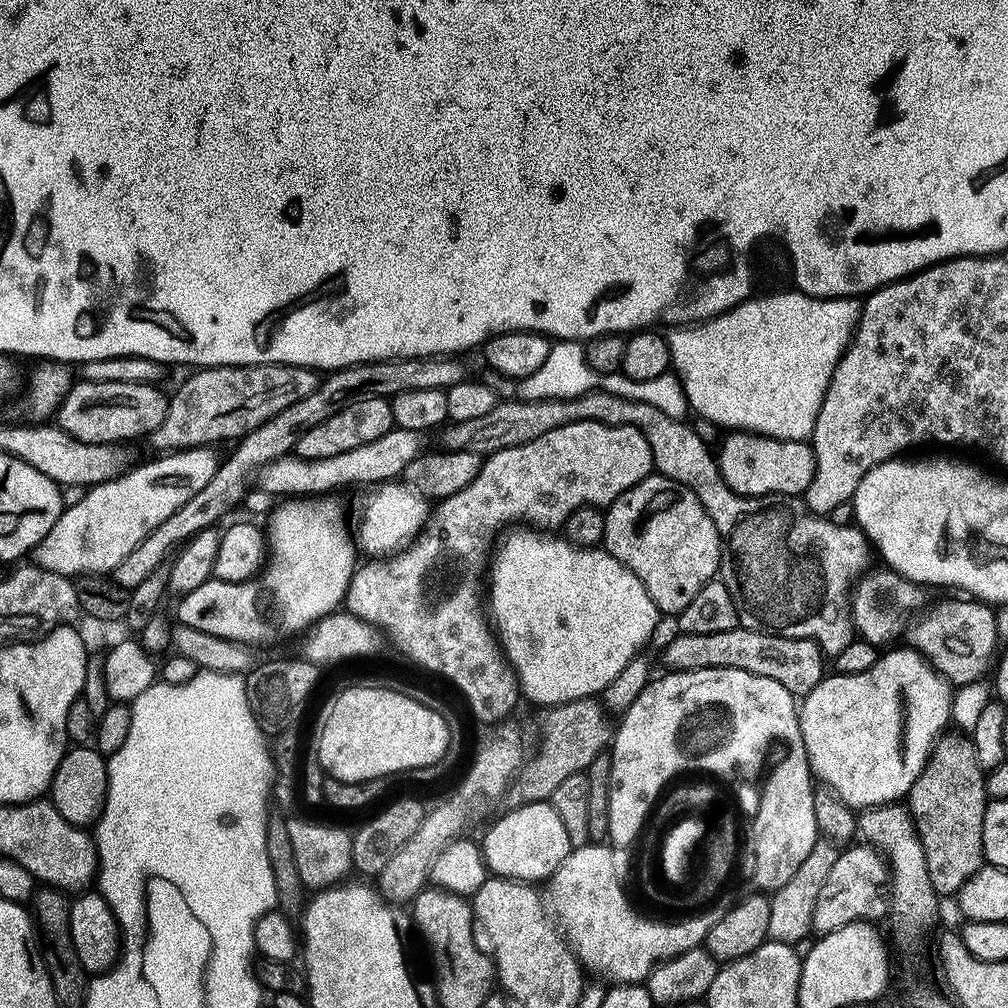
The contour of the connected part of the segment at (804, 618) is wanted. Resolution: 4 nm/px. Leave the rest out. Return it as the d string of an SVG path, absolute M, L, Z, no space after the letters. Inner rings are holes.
M599 390L565 400L513 398L505 404L504 401L497 402L494 410L482 414L482 418L470 418L470 422L449 423L443 429L443 432L445 431L443 447L449 452L461 452L468 448L471 452L491 454L510 446L522 446L526 442L534 442L534 438L542 438L542 434L550 434L550 430L558 430L558 426L570 426L574 422L587 420L596 420L599 424L629 424L630 427L638 429L646 438L646 442L650 442L653 469L659 475L694 490L694 494L698 494L698 502L706 506L706 514L710 514L712 520L724 520L728 526L734 526L723 540L718 578L728 587L734 598L736 613L740 619L739 627L751 628L754 632L771 632L791 640L813 640L832 658L850 646L854 639L850 593L858 577L869 571L868 563L871 562L872 556L874 560L874 552L868 537L860 531L859 527L851 523L850 525L835 524L832 518L816 515L800 498L739 496L734 490L730 490L730 486L726 486L720 467L716 464L713 449L712 452L708 449L711 447L696 433L695 427L684 420L670 418L670 414L662 414L658 406L650 406L646 402L638 402ZM790 520L798 520L798 522L792 522L794 528L790 534L788 550L782 550L782 538Z

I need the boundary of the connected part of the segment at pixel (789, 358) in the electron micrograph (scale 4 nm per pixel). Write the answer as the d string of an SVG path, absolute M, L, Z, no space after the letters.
M772 290L767 294L757 294L751 299L742 301L728 312L714 316L710 320L701 320L699 324L691 326L672 326L667 329L668 345L672 355L674 374L682 382L684 393L688 399L689 409L697 417L710 421L724 430L743 430L754 432L757 436L772 436L776 440L807 441L814 430L814 422L818 418L818 410L822 406L822 398L828 389L830 378L836 369L836 363L848 349L852 335L856 332L856 324L860 320L862 304L859 299L850 296L839 298L825 298L822 296L808 296L799 290Z

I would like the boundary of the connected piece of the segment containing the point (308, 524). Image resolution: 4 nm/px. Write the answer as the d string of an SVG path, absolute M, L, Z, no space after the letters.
M290 498L272 508L267 517L266 540L270 545L270 559L266 567L251 580L226 582L211 579L198 590L187 592L179 601L179 623L206 630L218 638L230 638L249 646L268 644L279 636L296 636L308 631L324 616L337 611L345 603L348 587L358 567L358 548L354 536L344 525L344 516L332 498Z

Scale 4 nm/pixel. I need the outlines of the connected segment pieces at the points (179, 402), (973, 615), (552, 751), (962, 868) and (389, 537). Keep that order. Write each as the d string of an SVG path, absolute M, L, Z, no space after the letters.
M245 364L243 366L204 366L193 376L188 376L180 384L176 393L171 393L166 410L166 418L162 418L162 426L154 430L150 443L160 454L167 454L186 448L203 448L216 446L219 440L239 441L240 437L250 434L258 426L262 426L274 414L286 410L290 402L298 402L306 398L306 394L314 394L318 386L318 376L313 369L294 366L293 364Z
M975 598L960 599L964 600L938 601L932 609L929 607L923 614L917 615L906 629L907 647L915 648L932 665L935 672L939 672L949 684L956 688L967 684L979 684L989 675L998 656L998 645L1002 640L996 625L996 612L987 603Z
M596 696L574 698L565 704L553 704L545 712L548 713L540 720L540 732L545 740L544 749L533 760L531 757L520 769L516 779L512 781L510 791L506 796L509 805L519 806L529 803L531 800L547 801L552 792L558 790L560 783L566 778L570 778L570 774L587 773L590 762L594 762L594 758L598 758L598 754L605 751L614 739L613 717Z
M944 734L932 745L932 753L928 756L922 774L914 782L914 786L906 797L906 807L916 823L918 834L922 838L922 850L926 850L926 870L930 870L930 882L934 882L934 890L941 897L951 897L960 891L960 887L982 867L985 867L982 850L982 818L988 805L988 792L984 789L985 769L978 762L978 754L974 754L974 746L967 735L948 736Z
M385 482L373 492L376 493L365 502L364 513L360 516L358 548L363 555L365 552L365 557L387 558L408 547L420 535L428 523L430 504L403 482Z

